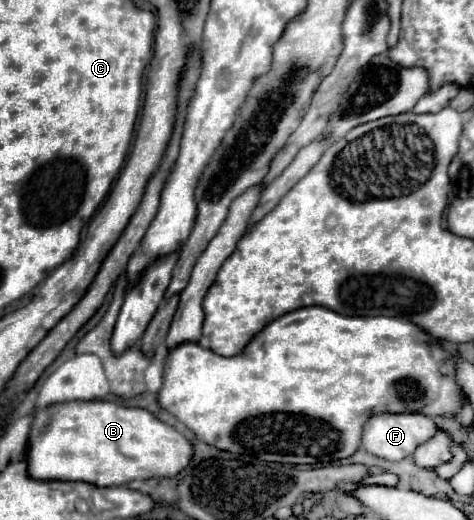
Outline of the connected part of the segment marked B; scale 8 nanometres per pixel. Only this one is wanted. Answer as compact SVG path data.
M73 401L47 407L35 417L27 445L29 475L33 479L87 481L97 487L127 485L131 481L143 481L151 477L175 477L189 465L195 455L191 441L181 431L159 421L147 409L123 407L111 401Z

